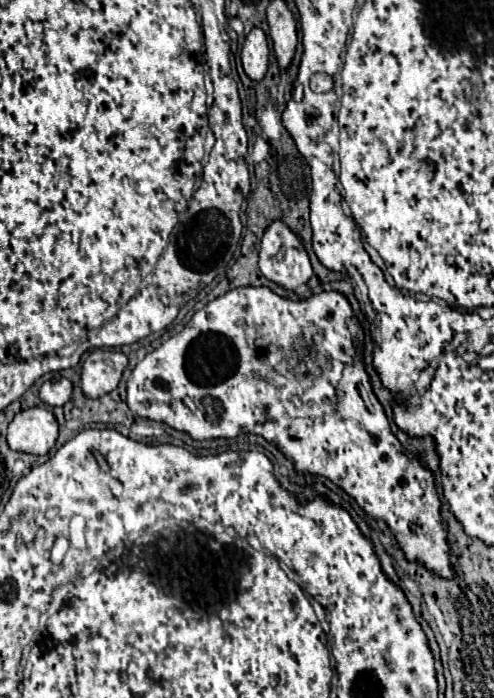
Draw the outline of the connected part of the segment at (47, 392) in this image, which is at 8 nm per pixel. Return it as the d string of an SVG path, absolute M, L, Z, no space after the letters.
M68 378L46 380L40 386L40 400L46 406L64 406L72 396L72 382Z

